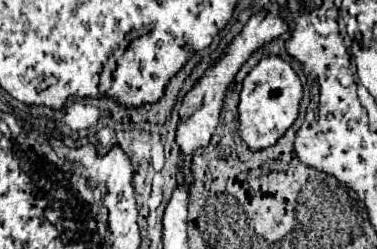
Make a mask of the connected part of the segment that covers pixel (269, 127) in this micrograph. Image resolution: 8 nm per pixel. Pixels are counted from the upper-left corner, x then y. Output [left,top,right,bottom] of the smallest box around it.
[238,56,302,150]

